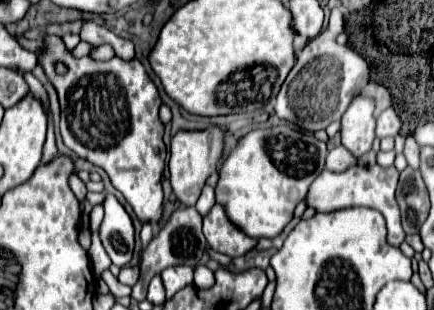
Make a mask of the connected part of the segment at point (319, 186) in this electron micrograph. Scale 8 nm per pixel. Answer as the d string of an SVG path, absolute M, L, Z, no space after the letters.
M349 166L343 172L331 172L331 170L323 170L313 184L309 186L309 192L305 196L305 204L309 208L313 208L315 212L333 212L333 210L341 210L341 208L351 208L351 206L367 206L373 210L379 210L385 220L387 220L387 242L391 246L397 246L405 240L405 232L401 228L401 216L399 216L399 208L395 202L395 190L397 190L397 176L399 172L391 166L391 168L381 168L381 166L371 166L371 168L363 168L363 166Z

